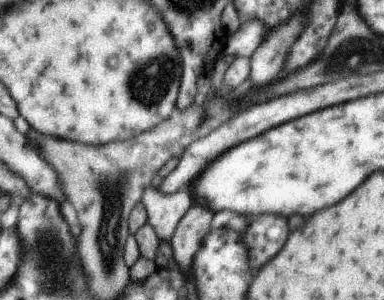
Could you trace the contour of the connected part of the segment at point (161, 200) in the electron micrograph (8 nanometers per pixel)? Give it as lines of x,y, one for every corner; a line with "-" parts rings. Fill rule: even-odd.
149,187
142,200
147,210
147,222
155,228
160,238
157,251
159,267
167,266
173,259
174,246
172,245
178,224
191,206
195,204
192,190
165,194
161,189

